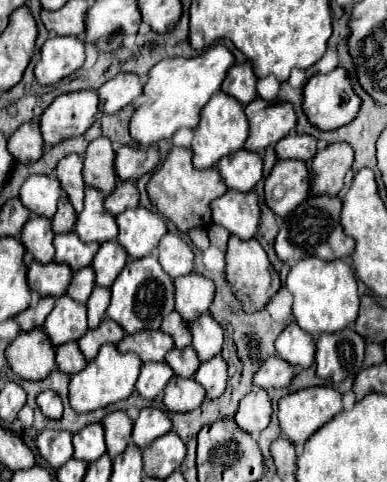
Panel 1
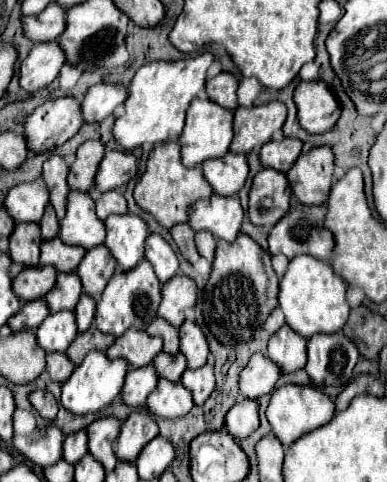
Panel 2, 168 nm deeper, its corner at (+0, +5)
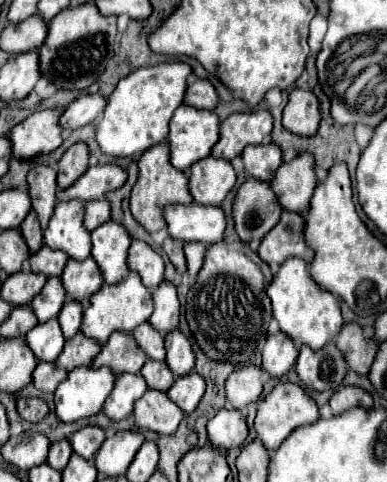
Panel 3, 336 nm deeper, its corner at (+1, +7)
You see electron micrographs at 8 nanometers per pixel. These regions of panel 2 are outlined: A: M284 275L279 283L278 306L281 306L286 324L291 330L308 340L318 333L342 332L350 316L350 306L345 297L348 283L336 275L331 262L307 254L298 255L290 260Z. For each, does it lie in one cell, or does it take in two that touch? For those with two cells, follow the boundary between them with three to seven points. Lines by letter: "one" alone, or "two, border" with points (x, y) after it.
A: one

